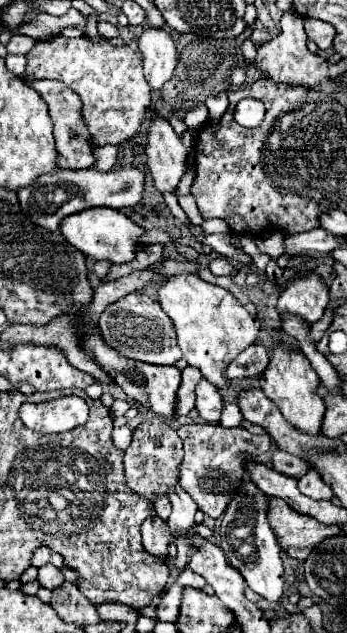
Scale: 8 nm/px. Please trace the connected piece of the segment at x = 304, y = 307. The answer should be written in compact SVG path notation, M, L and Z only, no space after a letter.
M317 275L291 283L277 301L277 313L301 317L307 325L319 321L329 303L329 287Z

